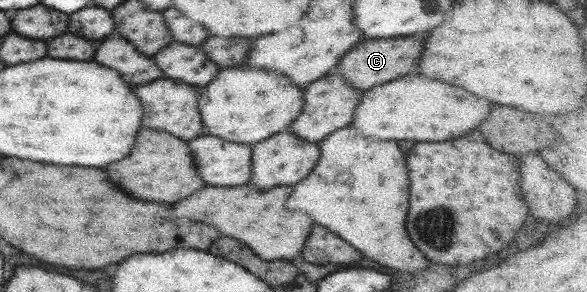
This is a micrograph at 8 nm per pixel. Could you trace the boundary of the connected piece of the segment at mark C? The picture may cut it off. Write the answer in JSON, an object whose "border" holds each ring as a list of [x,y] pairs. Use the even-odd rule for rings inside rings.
{"border":[[[403,36],[400,38],[364,38],[355,44],[333,68],[332,72],[343,75],[345,83],[362,93],[373,85],[395,80],[419,65],[419,55],[423,51],[425,37]]]}

